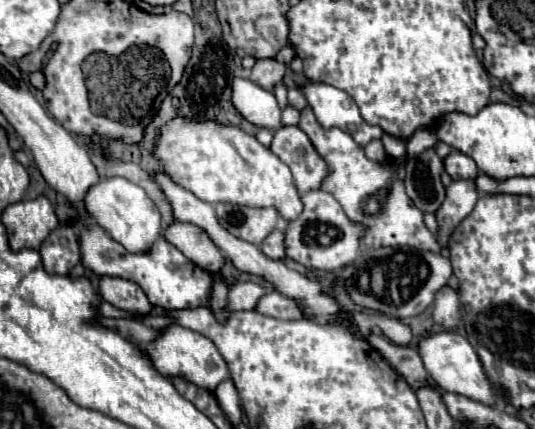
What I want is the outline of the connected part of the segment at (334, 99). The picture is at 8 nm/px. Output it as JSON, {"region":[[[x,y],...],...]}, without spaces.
{"region":[[[305,83],[303,93],[323,129],[337,127],[349,133],[361,147],[373,139],[381,139],[383,131],[365,123],[355,101],[345,91],[325,83]]]}

